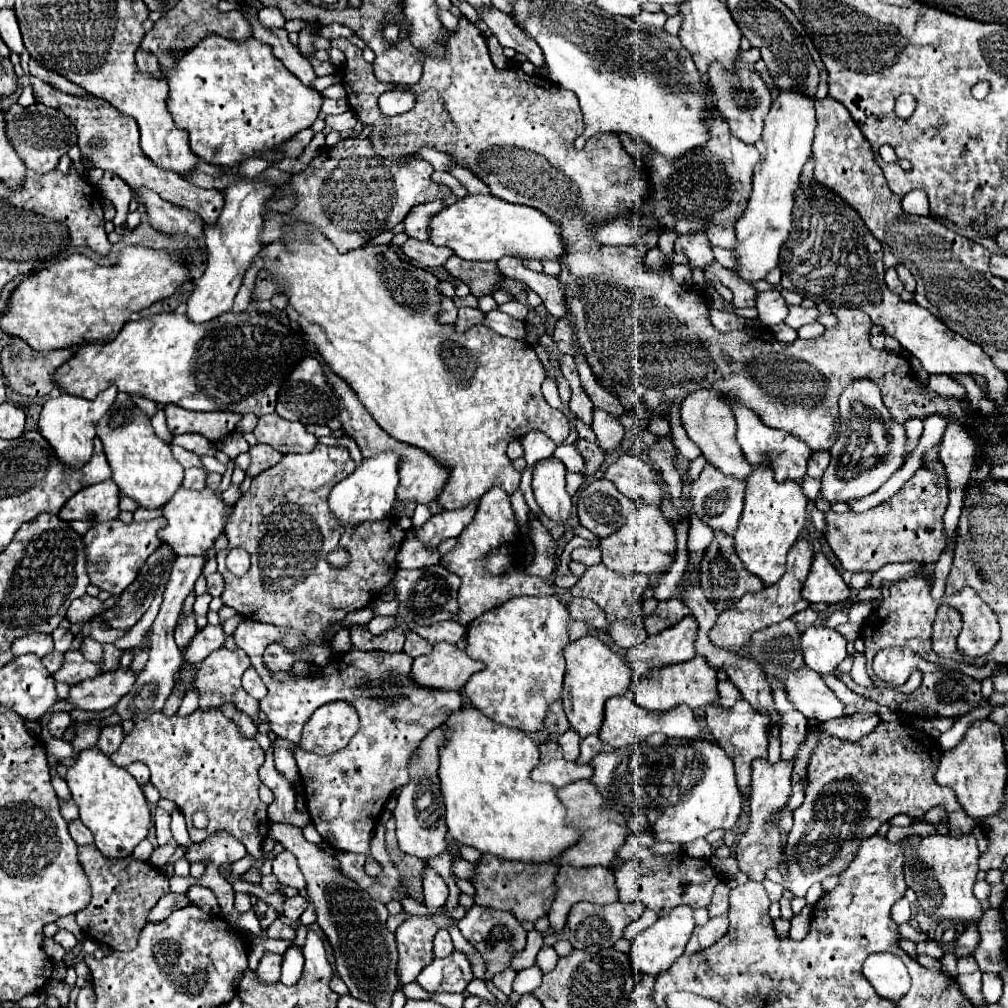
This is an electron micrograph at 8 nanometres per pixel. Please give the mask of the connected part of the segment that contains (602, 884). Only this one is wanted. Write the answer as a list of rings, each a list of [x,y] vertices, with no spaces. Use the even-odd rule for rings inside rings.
[[[562,864],[558,874],[556,874],[556,886],[558,886],[558,894],[552,902],[552,908],[548,912],[548,920],[550,920],[550,928],[558,934],[564,930],[566,926],[566,918],[570,914],[570,908],[576,902],[592,902],[592,904],[612,904],[618,900],[618,888],[616,888],[616,878],[614,872],[602,866],[588,866],[588,868],[574,868],[570,864]]]

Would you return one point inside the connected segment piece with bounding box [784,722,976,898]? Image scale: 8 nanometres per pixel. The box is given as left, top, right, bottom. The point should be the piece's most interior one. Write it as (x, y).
(853, 789)

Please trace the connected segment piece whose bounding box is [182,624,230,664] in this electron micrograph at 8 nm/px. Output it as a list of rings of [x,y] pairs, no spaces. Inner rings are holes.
[[[204,626],[202,630],[198,630],[198,634],[194,636],[194,642],[190,642],[190,650],[186,650],[184,660],[186,662],[202,662],[206,656],[210,656],[214,650],[222,648],[226,638],[230,634],[224,632],[222,626]]]

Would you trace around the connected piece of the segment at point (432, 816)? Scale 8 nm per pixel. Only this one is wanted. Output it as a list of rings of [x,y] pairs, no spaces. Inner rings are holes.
[[[446,724],[434,728],[416,748],[416,752],[410,758],[408,774],[410,782],[400,790],[398,804],[394,810],[396,818],[396,838],[398,846],[404,854],[418,856],[420,860],[426,860],[428,856],[442,854],[446,850],[446,824],[444,824],[444,798],[440,790],[440,778],[438,778],[438,750],[446,744],[446,732],[450,728]]]

